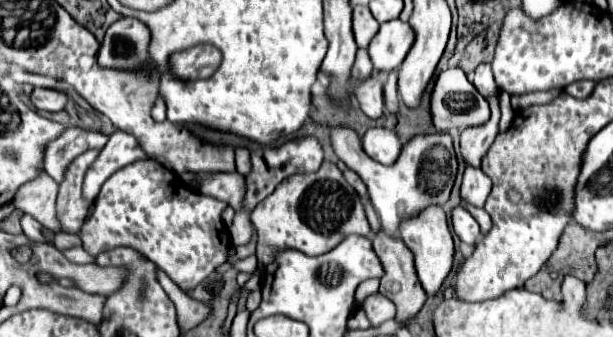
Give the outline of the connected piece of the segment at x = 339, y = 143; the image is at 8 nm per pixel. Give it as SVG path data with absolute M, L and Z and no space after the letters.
M334 128L332 130L332 146L338 158L354 170L364 184L368 186L370 202L380 218L382 230L390 236L398 236L400 222L418 216L428 206L444 206L448 202L454 178L456 178L456 154L452 148L452 138L448 134L426 134L412 138L404 148L398 160L392 166L378 164L372 160L360 144L360 138L354 130Z

